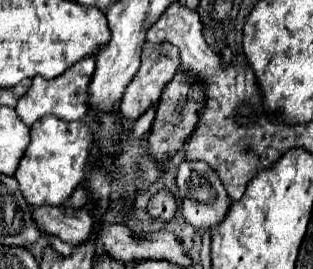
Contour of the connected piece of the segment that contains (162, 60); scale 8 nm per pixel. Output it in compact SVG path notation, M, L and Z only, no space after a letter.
M146 42L142 50L142 66L122 96L120 114L130 122L138 120L154 102L160 100L162 90L174 78L178 64L178 48L172 44L154 46Z

